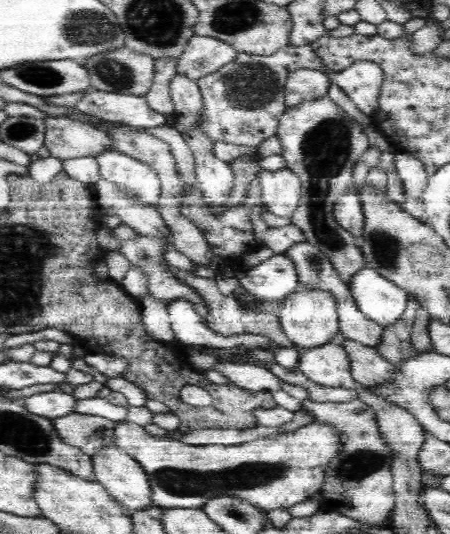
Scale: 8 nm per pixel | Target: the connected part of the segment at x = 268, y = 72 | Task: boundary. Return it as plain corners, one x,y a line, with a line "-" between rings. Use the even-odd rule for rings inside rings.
310,44
288,45
268,56
238,52
230,64
197,80
204,98
204,108
199,113
202,130
214,142
258,147
277,132
280,117
288,108
285,102
286,80
289,79
290,72
300,68
330,73
330,68
316,55

